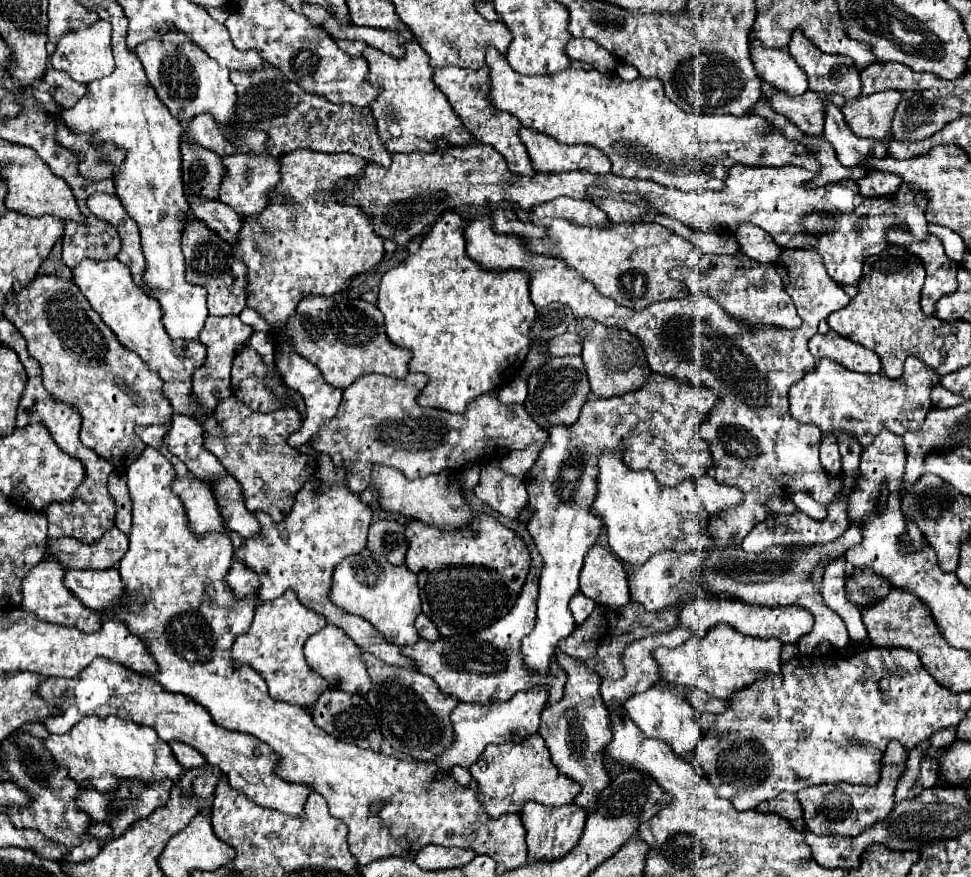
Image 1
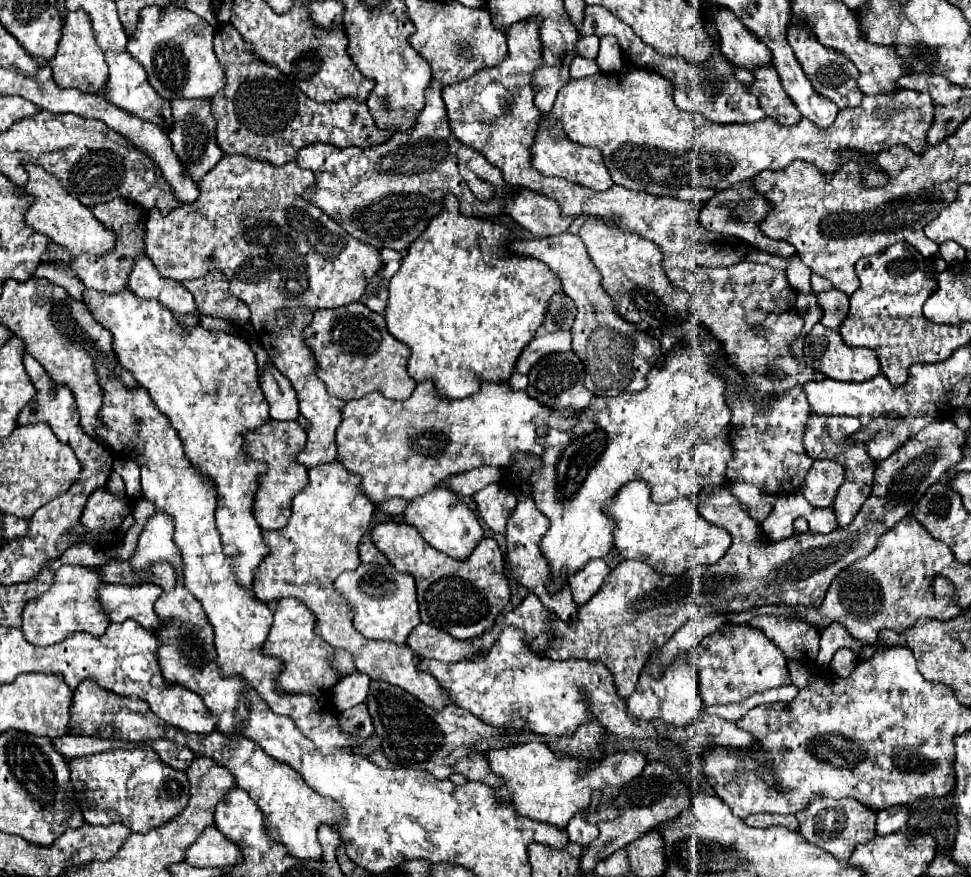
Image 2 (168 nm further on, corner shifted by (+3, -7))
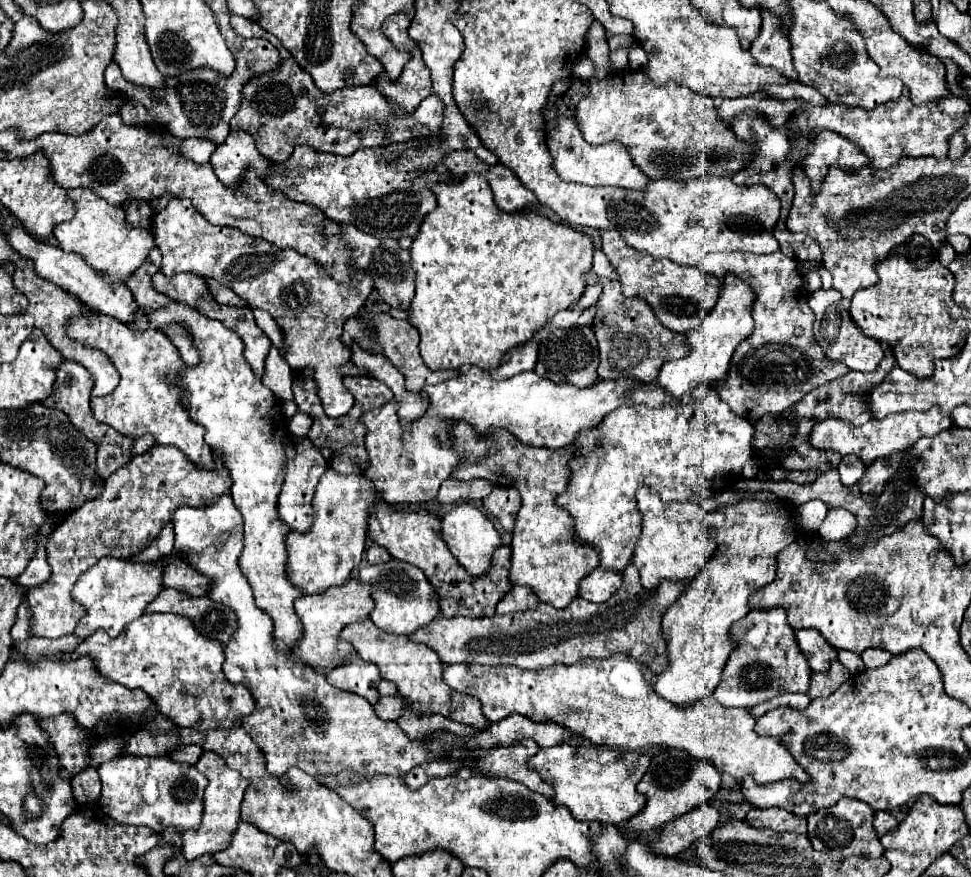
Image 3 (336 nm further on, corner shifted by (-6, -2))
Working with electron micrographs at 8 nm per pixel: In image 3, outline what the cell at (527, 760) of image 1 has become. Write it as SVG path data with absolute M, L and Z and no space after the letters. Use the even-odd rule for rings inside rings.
M553 745L539 749L529 767L535 769L545 783L555 789L553 805L567 807L577 821L597 821L619 825L631 815L641 811L645 797L637 793L635 785L641 781L651 759L635 751L615 751L595 745Z

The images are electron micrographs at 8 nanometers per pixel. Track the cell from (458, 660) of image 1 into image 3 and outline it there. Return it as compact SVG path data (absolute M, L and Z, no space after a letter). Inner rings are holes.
M611 655L603 659L583 659L575 665L551 665L537 671L519 669L515 665L497 665L497 667L483 667L483 665L465 665L465 663L453 663L445 665L443 679L449 687L473 695L481 701L483 715L489 721L501 721L509 717L511 713L519 713L531 721L537 723L557 723L563 729L569 729L571 733L595 743L595 745L609 745L609 747L623 747L627 751L637 751L645 745L667 745L673 749L681 749L689 753L691 757L697 757L701 761L711 761L719 773L729 773L735 779L743 779L745 775L753 775L755 783L773 783L781 781L785 777L795 777L801 783L809 781L807 773L799 767L799 763L793 759L793 755L783 747L779 739L763 737L753 731L755 719L747 709L731 709L721 707L711 695L701 699L701 703L695 703L693 707L673 707L671 703L665 703L653 687L653 673L637 663L635 659L629 659L627 655Z

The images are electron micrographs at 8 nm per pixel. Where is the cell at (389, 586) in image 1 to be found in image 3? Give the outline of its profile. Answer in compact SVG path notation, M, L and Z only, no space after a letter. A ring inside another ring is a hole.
M391 559L381 565L365 565L357 569L355 579L371 585L371 597L375 601L375 609L371 611L369 617L375 623L375 627L385 633L411 635L413 631L431 623L439 613L437 595L429 585L427 577L423 575L423 571L417 569L415 565L403 563L399 559Z

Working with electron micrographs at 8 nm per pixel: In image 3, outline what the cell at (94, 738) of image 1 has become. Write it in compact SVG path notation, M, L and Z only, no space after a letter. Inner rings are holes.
M119 755L99 765L99 777L103 783L101 811L121 825L145 825L161 833L167 827L193 829L201 823L207 779L195 765L177 763L169 757Z

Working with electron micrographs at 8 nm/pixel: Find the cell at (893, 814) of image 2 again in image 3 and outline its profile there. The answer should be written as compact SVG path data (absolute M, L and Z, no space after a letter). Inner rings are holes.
M879 811L877 815L875 815L875 829L877 829L877 835L881 837L885 831L889 831L889 829L893 829L895 825L897 825L899 821L891 815L891 813L887 813L887 811Z

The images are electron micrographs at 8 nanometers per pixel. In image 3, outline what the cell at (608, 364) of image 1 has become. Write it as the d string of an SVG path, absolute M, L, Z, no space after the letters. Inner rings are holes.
M593 271L583 275L587 285L601 285L603 293L597 301L597 313L591 323L595 339L599 343L599 379L635 379L641 383L653 383L665 361L681 359L687 355L685 335L675 333L659 323L653 309L643 299L629 299L621 291L621 283L605 279Z

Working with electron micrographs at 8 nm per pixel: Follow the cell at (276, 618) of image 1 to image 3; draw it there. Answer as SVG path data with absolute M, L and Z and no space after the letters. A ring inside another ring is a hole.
M349 579L345 587L337 587L333 591L303 595L295 599L295 613L303 623L303 635L293 645L295 659L313 667L313 671L327 675L337 665L345 663L355 655L355 647L351 643L339 641L337 635L345 625L365 619L371 613L371 609L373 609L373 599L369 595L369 587L365 587L365 583L357 583L355 579Z

